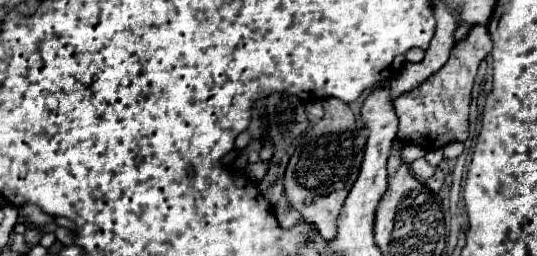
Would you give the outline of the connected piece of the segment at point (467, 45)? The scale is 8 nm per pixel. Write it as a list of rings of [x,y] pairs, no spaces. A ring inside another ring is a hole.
[[[472,26],[470,34],[456,42],[448,62],[430,76],[422,86],[404,94],[394,102],[396,116],[400,120],[398,140],[408,144],[420,144],[426,150],[444,148],[448,142],[464,142],[468,138],[468,124],[470,124],[470,100],[472,100],[472,86],[478,72],[480,62],[492,52],[492,40],[486,26]]]

